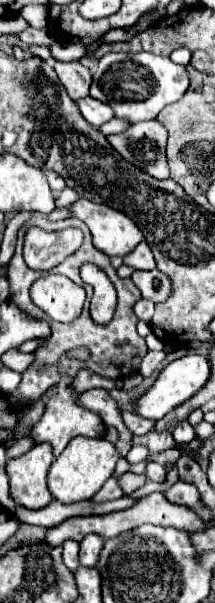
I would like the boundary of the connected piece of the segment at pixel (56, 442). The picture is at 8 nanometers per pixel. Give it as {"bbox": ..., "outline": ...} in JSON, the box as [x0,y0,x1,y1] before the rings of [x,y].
{"bbox":[25,377,105,457],"outline":[[[63,377],[63,379],[57,383],[59,391],[45,401],[45,411],[43,411],[41,419],[25,429],[25,437],[33,439],[35,445],[37,445],[37,443],[43,443],[43,441],[49,443],[49,445],[53,447],[53,455],[55,455],[55,457],[61,455],[61,451],[65,449],[65,445],[67,445],[73,437],[77,437],[77,435],[95,437],[95,439],[105,437],[105,423],[101,421],[101,417],[99,417],[97,413],[93,413],[93,411],[89,411],[89,409],[85,409],[83,405],[77,403],[77,391],[73,391],[71,383],[73,383],[71,377]]]}

